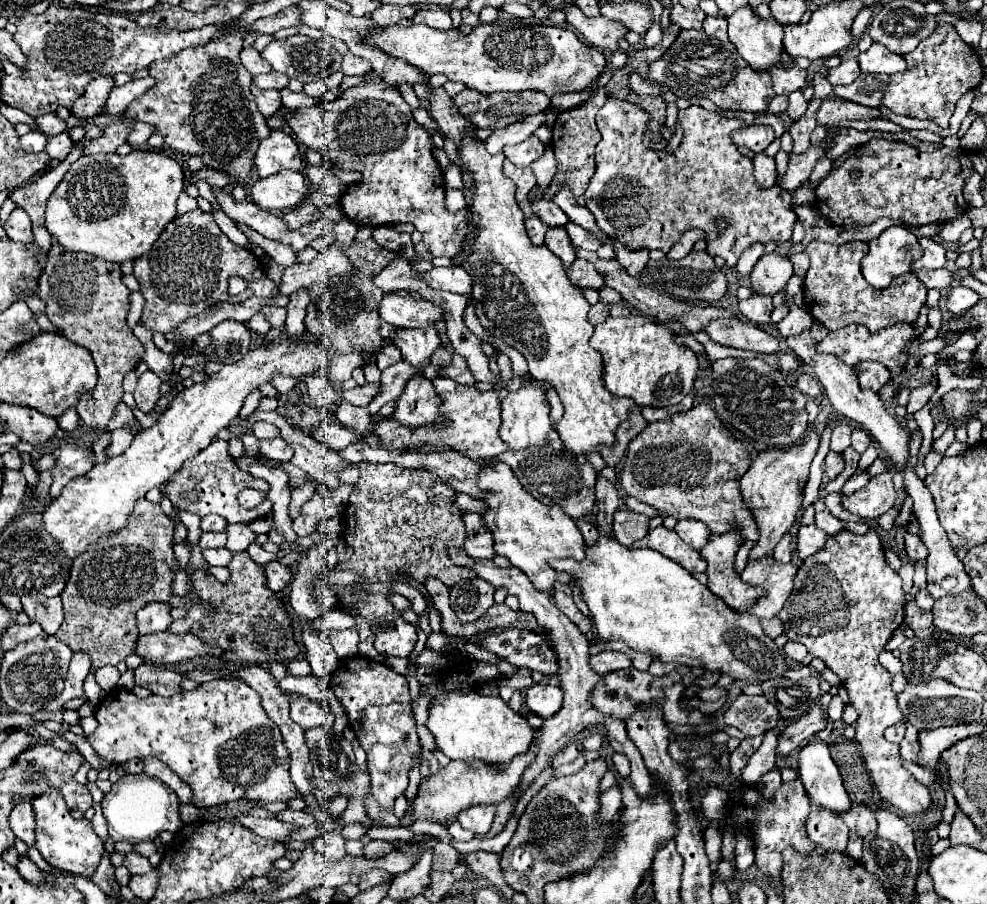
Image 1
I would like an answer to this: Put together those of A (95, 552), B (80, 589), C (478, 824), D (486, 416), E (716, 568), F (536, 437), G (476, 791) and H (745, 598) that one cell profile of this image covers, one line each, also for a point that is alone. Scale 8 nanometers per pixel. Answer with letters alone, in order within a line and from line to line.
A B
C
D
E H
F
G

